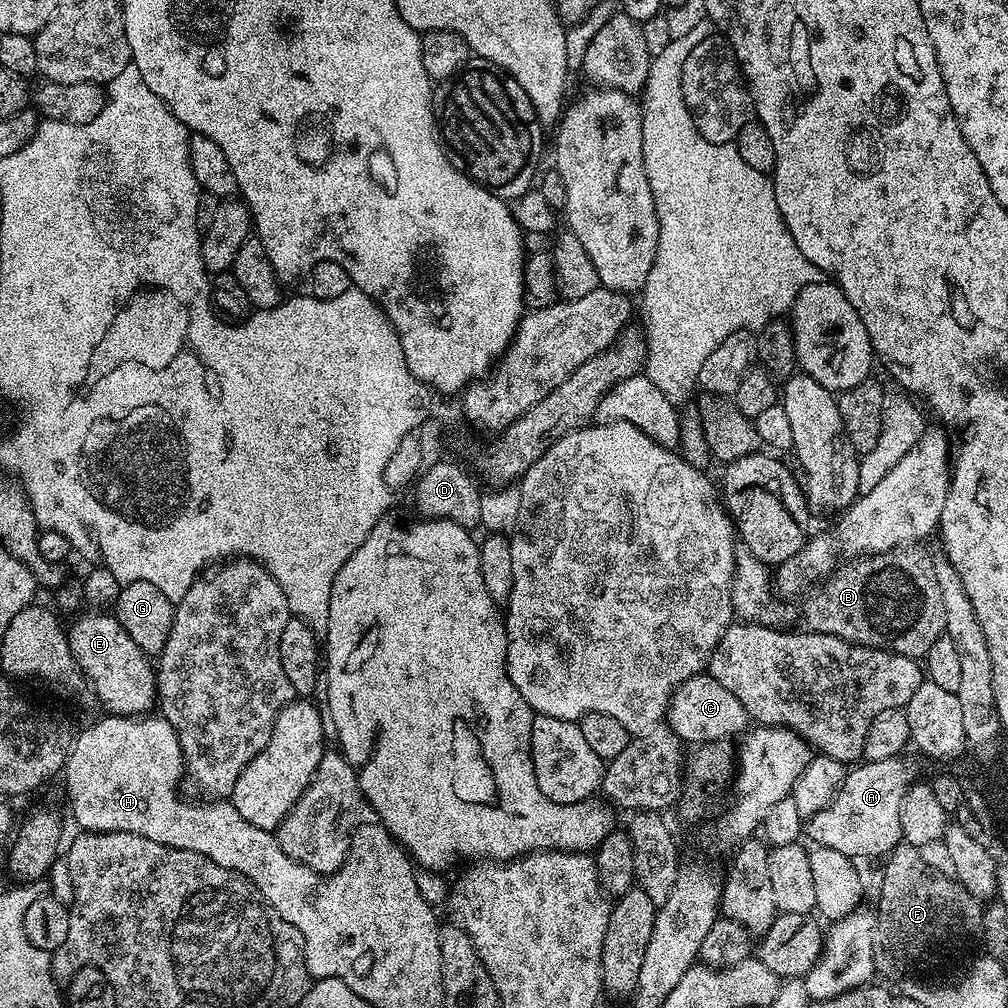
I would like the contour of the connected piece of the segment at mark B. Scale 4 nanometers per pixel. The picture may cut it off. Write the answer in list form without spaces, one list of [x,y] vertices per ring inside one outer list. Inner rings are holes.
[[[905,546],[882,554],[849,559],[841,563],[824,582],[817,592],[809,591],[803,597],[804,620],[808,623],[805,625],[813,632],[830,634],[851,644],[890,650],[913,658],[925,656],[936,639],[945,635],[946,610],[942,607],[942,590],[938,590],[932,556],[924,546]]]

